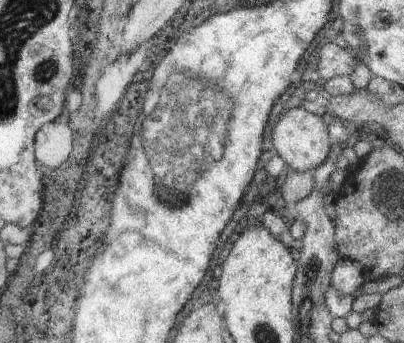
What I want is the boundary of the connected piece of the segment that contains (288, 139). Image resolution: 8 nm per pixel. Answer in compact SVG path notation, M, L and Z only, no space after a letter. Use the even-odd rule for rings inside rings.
M300 106L280 114L280 120L272 132L272 142L277 154L286 161L286 167L300 172L320 166L327 159L332 145L328 125L322 117Z

